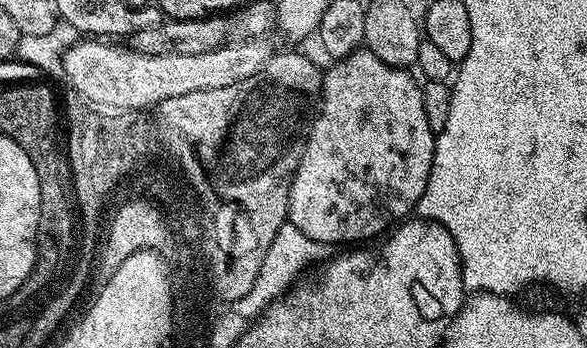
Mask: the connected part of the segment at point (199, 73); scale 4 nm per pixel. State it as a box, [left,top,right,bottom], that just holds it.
[63,37,272,113]

